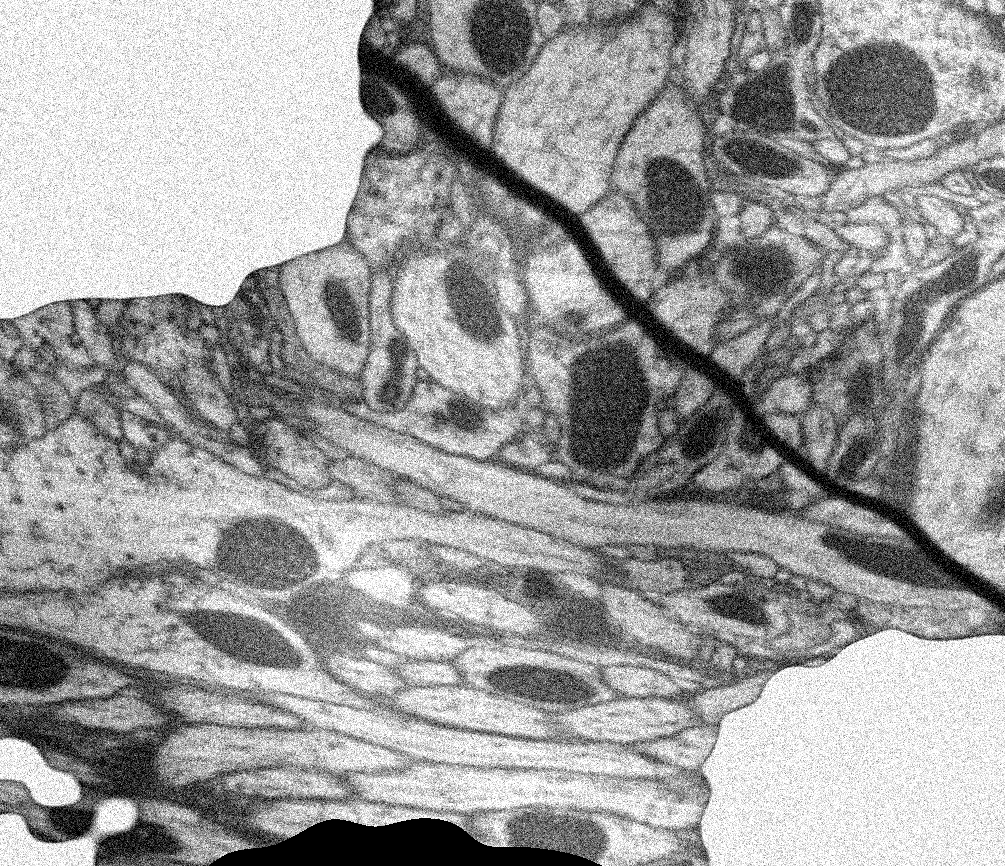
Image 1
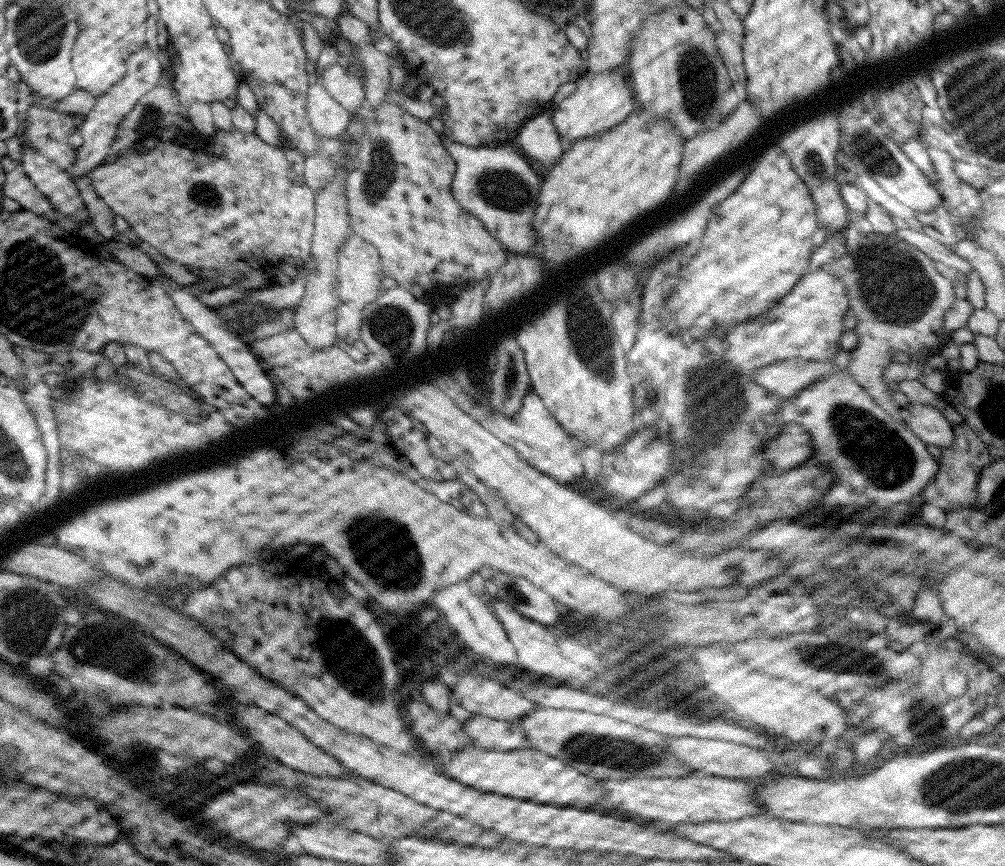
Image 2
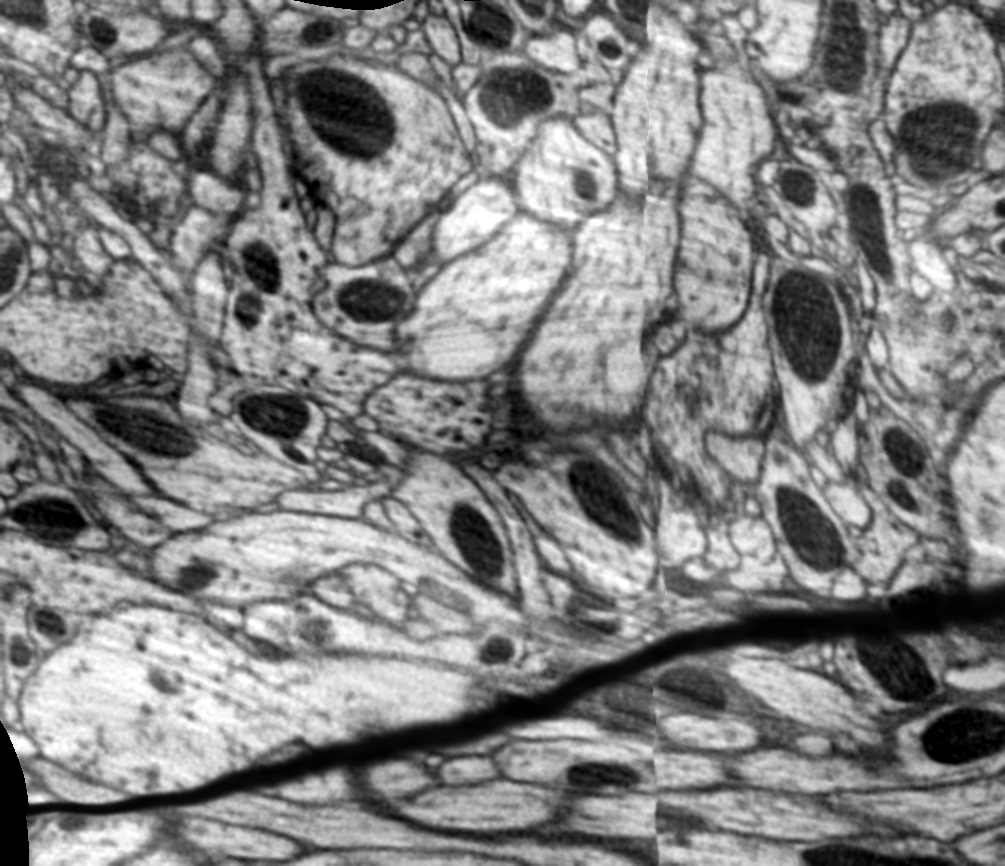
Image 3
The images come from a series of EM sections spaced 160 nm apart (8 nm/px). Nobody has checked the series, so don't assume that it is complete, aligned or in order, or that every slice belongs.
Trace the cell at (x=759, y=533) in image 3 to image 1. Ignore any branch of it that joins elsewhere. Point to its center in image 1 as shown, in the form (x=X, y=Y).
(x=696, y=389)

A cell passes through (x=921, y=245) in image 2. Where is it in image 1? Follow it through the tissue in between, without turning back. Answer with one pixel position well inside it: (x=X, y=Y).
(x=869, y=236)

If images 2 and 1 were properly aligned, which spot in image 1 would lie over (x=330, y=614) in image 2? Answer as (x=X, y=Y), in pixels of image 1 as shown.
(x=214, y=612)

